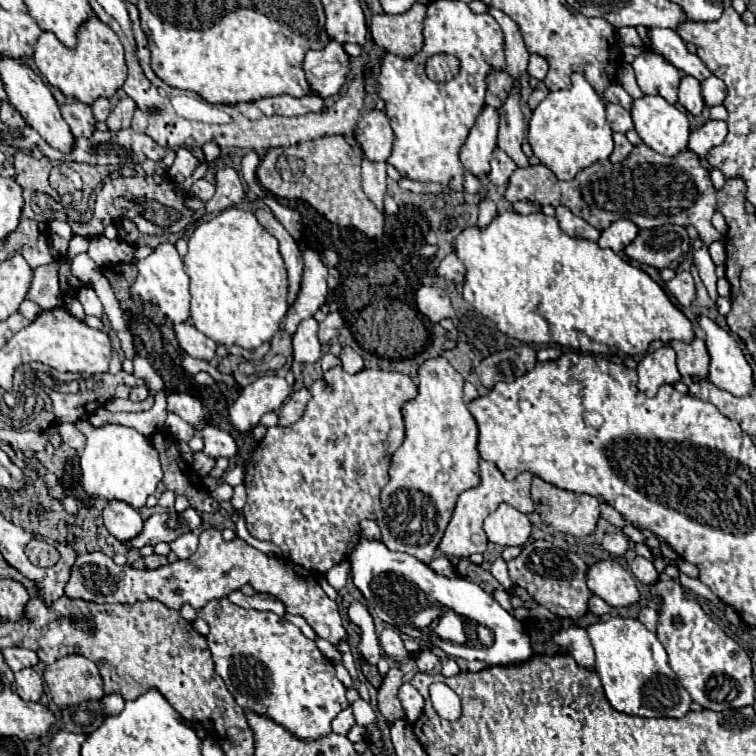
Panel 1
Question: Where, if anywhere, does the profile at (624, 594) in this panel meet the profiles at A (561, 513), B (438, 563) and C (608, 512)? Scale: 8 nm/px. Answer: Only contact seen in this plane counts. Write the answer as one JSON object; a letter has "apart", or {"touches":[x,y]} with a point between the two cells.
{"A":"apart","B":"apart","C":"apart"}

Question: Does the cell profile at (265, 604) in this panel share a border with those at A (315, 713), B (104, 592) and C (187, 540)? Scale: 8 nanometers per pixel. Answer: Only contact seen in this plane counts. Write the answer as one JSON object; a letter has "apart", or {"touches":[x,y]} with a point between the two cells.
{"A":{"touches":[254,608]},"B":{"touches":[275,598]},"C":"apart"}

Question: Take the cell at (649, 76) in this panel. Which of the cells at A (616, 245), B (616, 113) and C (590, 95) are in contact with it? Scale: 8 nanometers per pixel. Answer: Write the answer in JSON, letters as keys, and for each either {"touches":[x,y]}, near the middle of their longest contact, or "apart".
{"A":"apart","B":"apart","C":"apart"}

